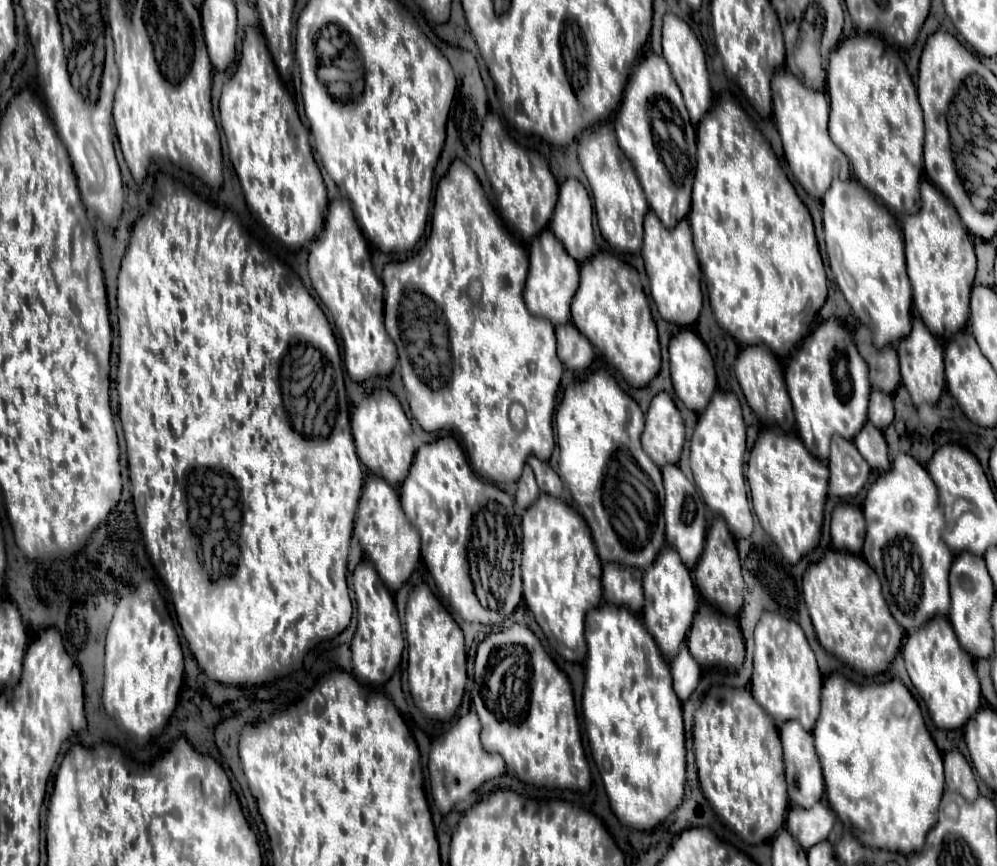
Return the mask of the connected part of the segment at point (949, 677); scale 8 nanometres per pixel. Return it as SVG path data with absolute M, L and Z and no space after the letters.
M933 617L921 625L903 645L905 667L911 683L927 703L933 723L941 729L959 729L981 707L981 689L973 657L955 641L955 631L947 617Z

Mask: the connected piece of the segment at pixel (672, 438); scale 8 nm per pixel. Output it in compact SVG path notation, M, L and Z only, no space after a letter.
M661 391L653 397L647 411L641 443L643 443L645 453L659 467L679 461L681 449L685 443L685 425L669 393Z

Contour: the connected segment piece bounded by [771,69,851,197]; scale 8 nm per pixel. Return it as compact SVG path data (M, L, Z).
M779 69L773 73L771 89L773 89L773 117L783 141L785 159L797 181L803 185L803 189L813 197L823 197L823 193L829 189L835 177L839 177L841 181L851 177L845 153L831 141L827 131L831 111L827 93L807 89L799 81L799 77L787 73L787 69Z

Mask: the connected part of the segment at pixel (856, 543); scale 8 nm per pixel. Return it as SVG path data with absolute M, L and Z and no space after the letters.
M837 505L831 513L831 541L835 549L861 553L865 537L865 519L859 507Z

